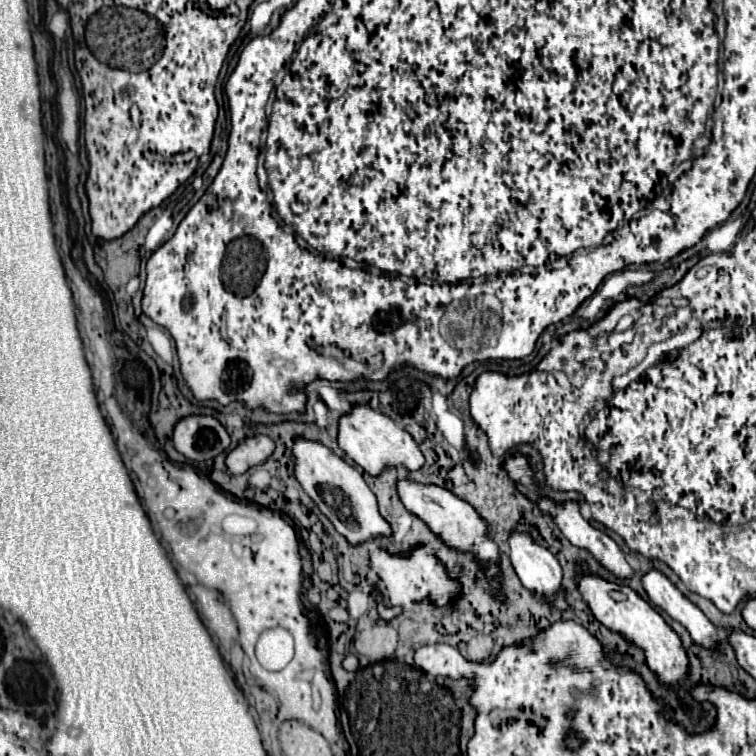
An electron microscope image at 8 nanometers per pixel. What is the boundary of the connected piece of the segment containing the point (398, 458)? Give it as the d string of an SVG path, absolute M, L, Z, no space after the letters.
M368 406L354 408L354 412L350 412L350 416L342 416L338 444L344 450L344 454L350 456L370 476L380 476L384 470L390 470L390 468L414 472L424 466L424 456L422 456L418 444L414 442L414 438L406 430L398 428L392 418L372 410Z

